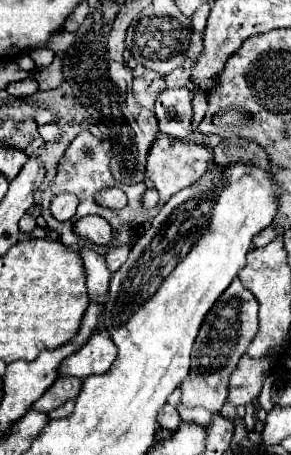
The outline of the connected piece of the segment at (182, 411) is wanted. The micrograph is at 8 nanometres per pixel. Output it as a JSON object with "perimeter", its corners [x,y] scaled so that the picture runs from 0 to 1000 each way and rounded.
{"perimeter":[[[622,884],[608,895],[622,923],[708,936],[732,923],[735,910],[694,895],[643,897]]]}

